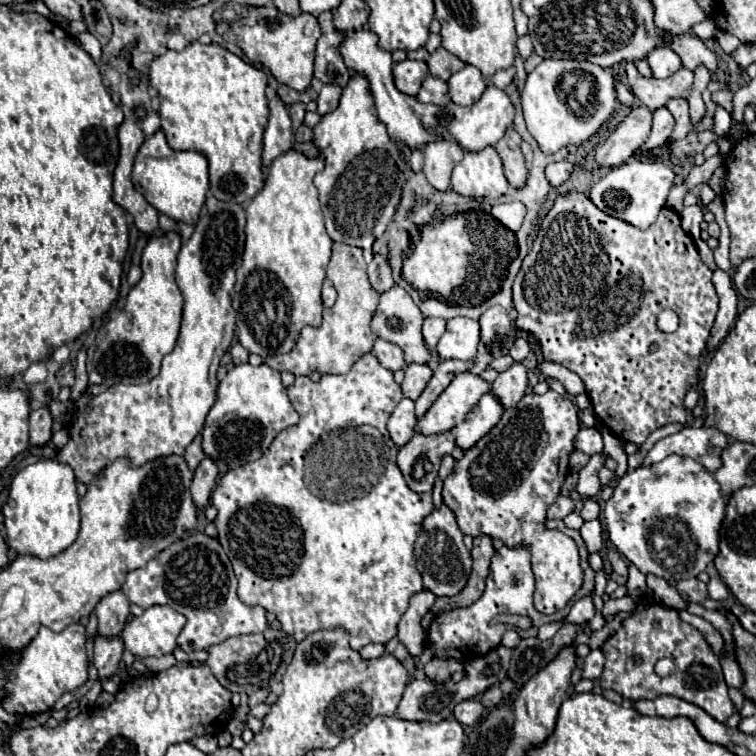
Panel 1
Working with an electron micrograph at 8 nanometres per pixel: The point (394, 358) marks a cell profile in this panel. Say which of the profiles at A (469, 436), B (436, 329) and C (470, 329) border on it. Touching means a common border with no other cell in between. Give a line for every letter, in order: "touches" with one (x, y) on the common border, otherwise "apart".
A: apart
B: apart
C: apart

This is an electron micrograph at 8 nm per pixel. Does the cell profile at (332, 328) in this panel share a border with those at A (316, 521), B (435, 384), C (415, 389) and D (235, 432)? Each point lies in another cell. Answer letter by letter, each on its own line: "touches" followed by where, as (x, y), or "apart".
A: touches (349, 369)
B: apart
C: apart
D: touches (271, 367)

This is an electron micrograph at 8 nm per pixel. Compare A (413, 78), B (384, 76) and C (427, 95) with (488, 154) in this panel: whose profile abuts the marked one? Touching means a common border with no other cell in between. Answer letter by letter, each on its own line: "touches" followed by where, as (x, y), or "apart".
A: apart
B: touches (479, 150)
C: apart

